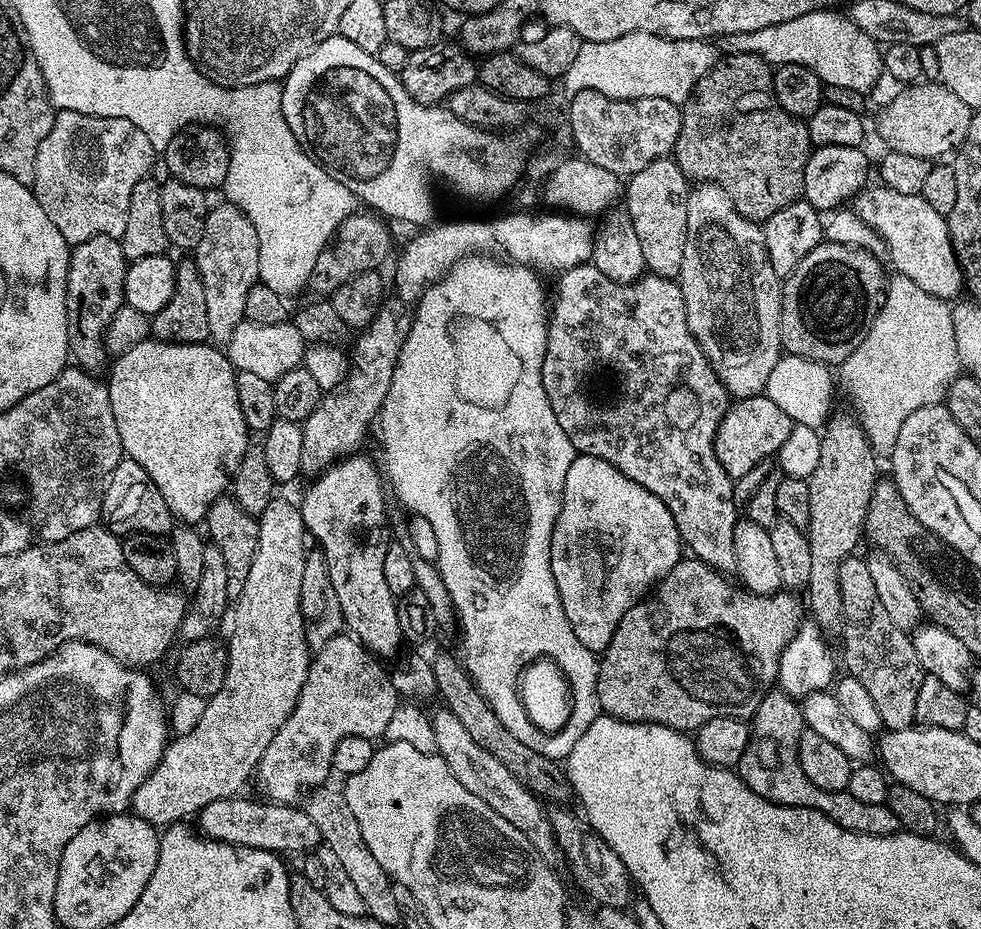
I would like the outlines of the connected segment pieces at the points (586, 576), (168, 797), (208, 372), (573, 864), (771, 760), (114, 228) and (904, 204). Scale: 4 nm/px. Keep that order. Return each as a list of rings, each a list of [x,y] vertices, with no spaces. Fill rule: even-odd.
[[[577,454],[566,470],[564,497],[558,518],[554,522],[550,542],[550,570],[562,602],[562,610],[582,646],[591,652],[603,653],[614,638],[618,622],[653,591],[654,585],[680,563],[682,541],[674,520],[664,503],[650,490],[626,478],[610,462]]]
[[[273,498],[270,506],[266,506],[264,513],[258,517],[258,523],[260,526],[258,550],[254,554],[254,562],[250,566],[250,574],[246,574],[246,586],[242,586],[242,594],[235,597],[234,603],[230,608],[230,613],[232,612],[232,625],[228,628],[228,644],[226,643],[228,663],[224,670],[222,690],[218,690],[218,694],[207,697],[204,709],[202,710],[202,718],[198,718],[194,730],[190,730],[185,736],[176,736],[169,743],[168,747],[164,749],[164,757],[160,759],[156,769],[146,778],[146,782],[142,782],[142,786],[138,786],[138,790],[132,796],[131,811],[146,822],[153,824],[153,826],[171,826],[177,822],[187,821],[187,816],[195,817],[206,806],[210,806],[210,802],[218,802],[227,796],[237,795],[241,791],[240,787],[247,780],[249,783],[253,779],[262,754],[266,754],[266,746],[270,746],[270,742],[274,742],[274,734],[278,734],[278,730],[286,722],[288,715],[296,708],[300,691],[306,682],[306,674],[308,673],[308,665],[310,663],[310,649],[307,639],[304,637],[302,610],[299,609],[299,591],[301,589],[302,572],[306,557],[306,549],[304,550],[304,536],[306,540],[304,519],[299,507],[295,503],[287,504],[286,501],[280,500],[280,498]]]
[[[147,338],[117,355],[106,372],[110,410],[114,410],[114,422],[118,422],[125,457],[150,474],[150,482],[158,486],[158,494],[162,494],[173,517],[193,526],[199,525],[199,520],[201,523],[207,517],[208,507],[229,491],[238,462],[250,447],[250,429],[238,406],[237,371],[221,349],[219,352],[211,346],[216,347],[208,342],[175,344]]]
[[[560,806],[549,811],[548,821],[556,839],[556,847],[562,860],[568,863],[576,884],[592,900],[597,900],[597,905],[605,908],[627,909],[633,903],[634,881],[628,875],[626,866],[618,854],[611,848],[597,832],[593,832],[587,819],[567,812],[567,807]],[[556,811],[556,812],[553,812]]]
[[[769,690],[760,697],[760,705],[756,707],[756,712],[750,718],[750,731],[748,734],[748,745],[742,754],[738,765],[738,775],[746,786],[754,794],[766,798],[775,804],[783,804],[785,808],[813,808],[826,818],[830,818],[838,826],[842,826],[851,832],[858,834],[870,834],[871,836],[892,836],[895,832],[901,831],[898,818],[888,809],[887,804],[870,806],[870,802],[858,802],[848,791],[831,792],[822,790],[802,774],[802,766],[798,762],[798,746],[800,745],[800,735],[806,730],[804,715],[799,703],[793,697],[779,690]]]
[[[78,110],[57,111],[50,134],[46,134],[46,138],[42,138],[42,146],[38,146],[38,158],[34,158],[34,182],[30,187],[38,198],[38,206],[46,210],[50,222],[58,226],[68,245],[75,246],[95,236],[118,238],[126,230],[130,194],[134,194],[134,186],[138,186],[138,182],[151,173],[148,171],[152,168],[152,155],[154,149],[150,138],[146,138],[134,122],[122,118],[87,116]]]
[[[883,186],[865,187],[854,197],[854,211],[863,225],[872,228],[877,237],[884,239],[888,256],[895,271],[910,278],[910,282],[926,290],[938,299],[951,301],[951,296],[962,288],[962,273],[948,237],[948,221],[945,213],[934,210],[923,196],[898,194]]]

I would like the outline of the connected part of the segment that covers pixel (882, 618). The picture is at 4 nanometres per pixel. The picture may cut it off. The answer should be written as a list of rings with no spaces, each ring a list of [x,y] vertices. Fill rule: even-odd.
[[[852,554],[849,555],[848,559],[843,560],[840,563],[840,593],[844,599],[844,626],[842,629],[842,637],[844,636],[844,660],[848,663],[848,668],[846,668],[847,675],[854,677],[858,682],[862,682],[862,686],[866,686],[866,694],[870,694],[870,698],[874,700],[874,706],[878,706],[880,711],[881,721],[891,731],[897,732],[903,728],[913,727],[914,721],[916,720],[916,703],[918,702],[918,686],[920,685],[920,678],[922,675],[922,669],[920,663],[918,662],[918,656],[914,654],[914,648],[912,646],[912,641],[910,639],[909,633],[905,629],[894,626],[894,622],[890,622],[890,618],[886,614],[886,610],[882,610],[882,602],[878,602],[878,594],[874,591],[874,582],[870,579],[870,572],[868,570],[868,565],[863,559],[859,560],[859,555]]]

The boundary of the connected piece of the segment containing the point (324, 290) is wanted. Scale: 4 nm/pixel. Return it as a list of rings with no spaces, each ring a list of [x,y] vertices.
[[[357,210],[347,216],[322,254],[318,254],[318,262],[314,262],[314,270],[310,270],[307,287],[313,288],[316,291],[313,293],[316,294],[331,294],[338,290],[338,286],[342,286],[342,282],[350,282],[350,278],[358,274],[379,269],[379,264],[387,258],[388,251],[392,248],[392,236],[388,233],[387,226],[389,227],[379,215],[368,210]]]

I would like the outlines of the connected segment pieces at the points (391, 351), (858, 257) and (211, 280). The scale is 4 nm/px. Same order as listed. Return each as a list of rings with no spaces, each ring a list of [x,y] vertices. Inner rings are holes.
[[[385,302],[381,304],[378,314],[359,333],[360,336],[351,341],[350,363],[348,375],[344,377],[343,385],[334,392],[321,395],[318,406],[302,421],[302,473],[305,477],[315,478],[325,468],[361,451],[364,439],[368,436],[368,423],[373,423],[379,417],[380,407],[384,405],[386,394],[390,390],[390,382],[394,378],[396,359],[408,337],[408,328],[412,324],[412,316],[404,313],[396,304]]]
[[[822,242],[814,250],[810,250],[810,254],[806,254],[806,258],[802,258],[802,262],[798,262],[798,266],[789,276],[783,277],[782,287],[780,290],[780,346],[787,355],[801,356],[807,360],[813,360],[819,364],[827,364],[829,366],[839,366],[852,351],[858,346],[861,336],[864,335],[871,319],[876,315],[876,310],[880,306],[880,301],[884,295],[886,287],[886,275],[880,269],[880,264],[868,252],[863,252],[863,247],[853,246],[851,244],[835,244]]]
[[[221,202],[220,205],[209,207],[208,217],[206,218],[206,230],[202,230],[202,242],[198,242],[198,246],[194,250],[194,259],[198,266],[198,274],[202,274],[202,286],[206,289],[206,315],[210,321],[210,337],[216,342],[227,342],[230,334],[244,321],[244,311],[246,310],[246,294],[250,294],[250,286],[254,286],[260,279],[260,271],[258,270],[258,230],[254,230],[254,222],[250,222],[250,218],[246,218],[246,214],[241,208],[234,204]]]

